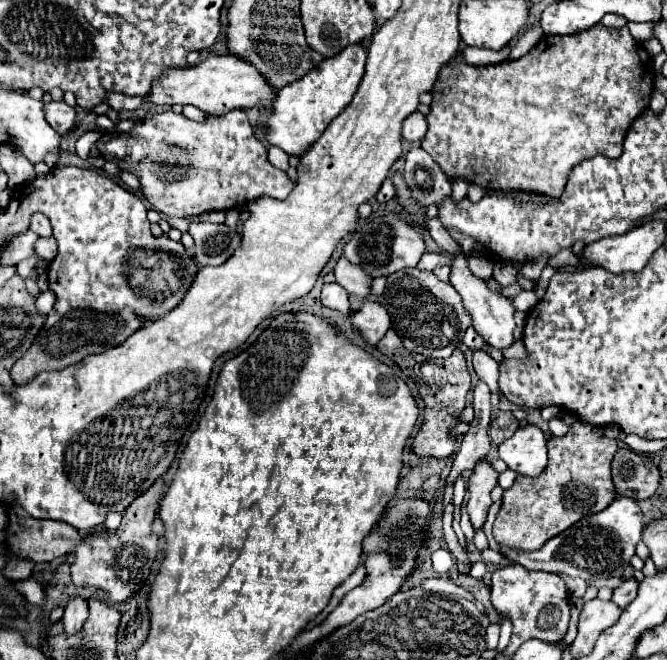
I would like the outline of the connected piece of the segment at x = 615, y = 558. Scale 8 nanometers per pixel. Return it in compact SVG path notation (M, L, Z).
M616 497L604 511L588 515L572 525L568 531L552 537L542 549L538 551L518 551L506 545L498 545L500 553L522 567L534 571L548 571L548 573L566 573L570 577L580 577L584 581L600 579L600 577L620 577L622 571L630 565L632 555L636 553L636 543L642 537L644 517L634 499Z

